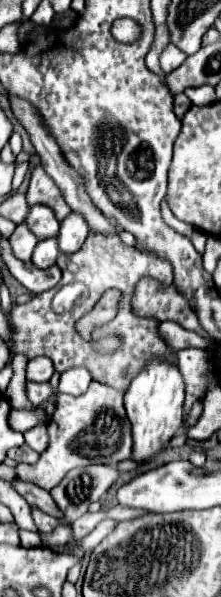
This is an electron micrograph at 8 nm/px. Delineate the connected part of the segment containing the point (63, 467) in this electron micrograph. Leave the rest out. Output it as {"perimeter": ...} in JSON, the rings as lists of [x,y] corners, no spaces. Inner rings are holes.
{"perimeter":[[[92,381],[88,391],[80,397],[72,397],[72,395],[64,395],[64,393],[56,393],[56,409],[48,421],[48,435],[50,435],[50,445],[48,449],[40,455],[38,463],[34,465],[18,465],[18,479],[24,481],[32,481],[34,485],[44,487],[46,491],[50,491],[52,487],[56,487],[64,475],[76,467],[88,467],[88,465],[116,465],[124,459],[132,457],[132,427],[130,421],[126,417],[126,409],[124,409],[124,391],[114,389],[110,385],[104,385],[100,381]]]}

